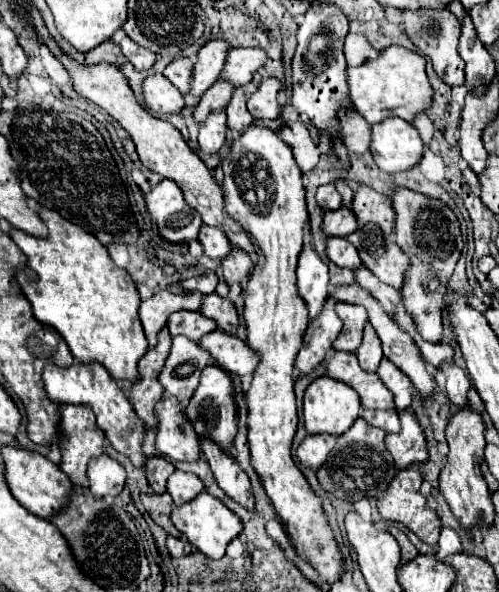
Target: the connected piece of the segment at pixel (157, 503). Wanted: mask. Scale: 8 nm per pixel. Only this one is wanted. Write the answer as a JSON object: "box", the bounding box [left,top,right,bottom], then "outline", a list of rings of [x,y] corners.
{"box":[142,493,182,537],"outline":[[[144,493],[142,495],[142,503],[144,503],[144,509],[148,511],[148,515],[170,535],[174,537],[182,537],[182,533],[172,525],[170,521],[170,513],[172,513],[172,497],[168,493],[162,493],[162,495],[156,495],[156,493]]]}

